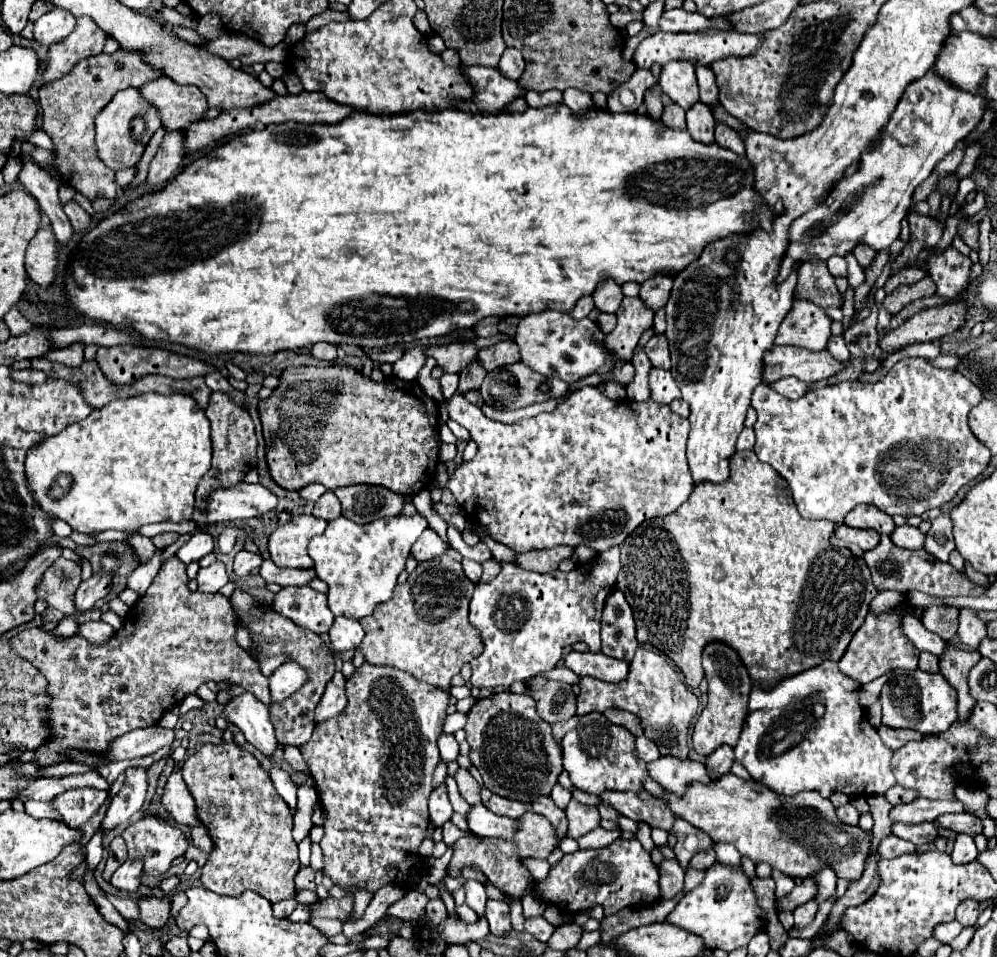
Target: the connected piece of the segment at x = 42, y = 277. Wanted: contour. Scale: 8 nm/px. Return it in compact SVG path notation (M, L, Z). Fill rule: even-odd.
M41 227L37 235L29 241L25 253L25 269L27 275L47 287L55 279L55 263L57 263L57 239L51 227Z

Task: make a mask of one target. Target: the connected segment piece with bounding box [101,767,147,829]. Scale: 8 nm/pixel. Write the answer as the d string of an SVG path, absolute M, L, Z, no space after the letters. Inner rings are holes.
M129 767L125 771L125 783L121 791L111 799L101 829L113 829L115 825L127 821L131 815L141 811L147 795L147 769Z

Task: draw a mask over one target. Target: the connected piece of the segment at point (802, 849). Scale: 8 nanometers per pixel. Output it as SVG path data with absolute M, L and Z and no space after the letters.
M727 773L711 783L693 781L681 797L665 791L663 801L673 809L675 817L705 831L713 841L731 843L741 857L753 863L769 863L793 879L811 877L823 867L833 867L837 877L857 879L863 873L863 859L871 847L867 833L861 827L837 821L833 803L817 791L785 797L761 783L743 781Z

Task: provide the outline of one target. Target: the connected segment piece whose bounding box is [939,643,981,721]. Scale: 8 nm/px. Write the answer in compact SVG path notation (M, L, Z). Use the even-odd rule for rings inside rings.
M947 643L945 645L945 653L939 659L939 669L941 675L949 681L949 685L957 691L959 697L959 719L967 719L969 711L973 707L973 697L969 695L969 687L967 687L967 675L971 671L971 667L981 659L979 651L963 651L957 645Z

